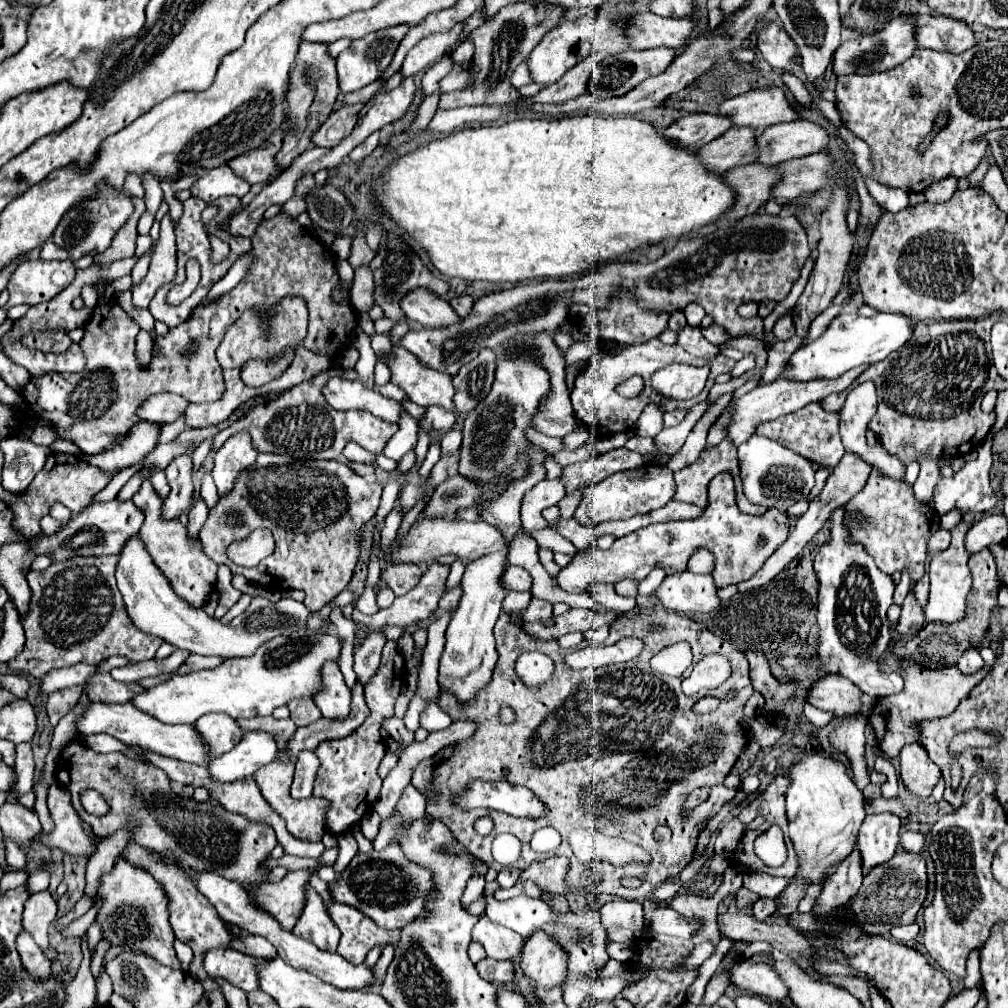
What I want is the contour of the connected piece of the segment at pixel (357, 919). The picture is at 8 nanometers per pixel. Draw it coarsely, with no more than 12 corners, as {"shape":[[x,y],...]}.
{"shape":[[347,904],[327,910],[341,930],[337,952],[363,964],[375,946],[399,942],[401,930],[379,928]]}

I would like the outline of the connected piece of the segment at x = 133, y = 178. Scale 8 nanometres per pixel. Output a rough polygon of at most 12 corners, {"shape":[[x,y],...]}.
{"shape":[[136,174],[126,177],[124,189],[132,196],[143,198],[141,178]]}

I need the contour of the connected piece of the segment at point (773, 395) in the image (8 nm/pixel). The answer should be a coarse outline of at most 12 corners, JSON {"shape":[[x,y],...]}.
{"shape":[[867,366],[837,380],[757,386],[731,404],[725,436],[739,446],[767,420],[843,392]]}

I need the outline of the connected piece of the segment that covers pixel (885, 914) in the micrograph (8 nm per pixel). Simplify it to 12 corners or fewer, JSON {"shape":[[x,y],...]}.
{"shape":[[921,854],[873,868],[851,900],[871,934],[915,922],[927,896]]}

